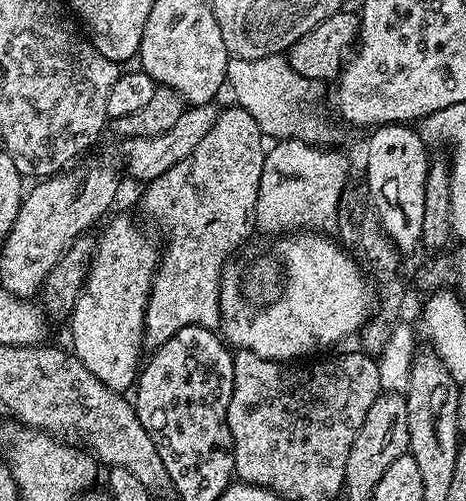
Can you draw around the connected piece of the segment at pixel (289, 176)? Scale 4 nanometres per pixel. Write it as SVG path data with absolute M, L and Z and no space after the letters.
M276 140L264 153L262 182L258 182L256 228L264 234L280 234L285 230L319 230L328 234L336 227L338 206L345 188L349 187L348 171L352 164L344 152L335 152L332 146L308 144L305 140Z

